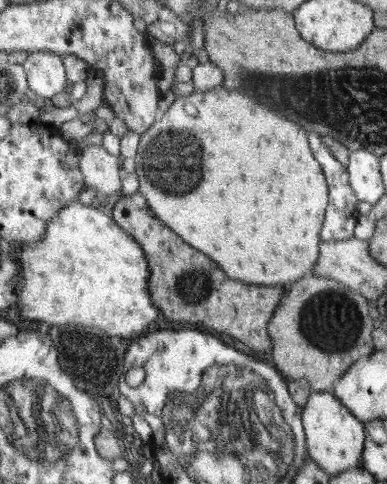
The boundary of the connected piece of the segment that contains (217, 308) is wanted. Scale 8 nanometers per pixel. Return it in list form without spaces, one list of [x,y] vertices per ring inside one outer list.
[[[141,191],[129,196],[122,194],[114,204],[112,215],[146,251],[150,265],[150,292],[164,317],[217,329],[235,337],[242,348],[249,345],[263,352],[272,350],[268,326],[290,288],[248,284],[230,278],[213,258],[189,245],[161,221]]]

